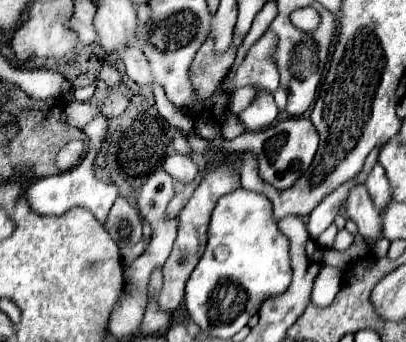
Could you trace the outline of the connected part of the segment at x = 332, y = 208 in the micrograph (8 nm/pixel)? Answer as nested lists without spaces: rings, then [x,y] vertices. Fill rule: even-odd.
[[[374,148],[374,150],[368,154],[362,172],[360,172],[356,178],[352,178],[350,182],[338,186],[334,192],[330,192],[330,196],[326,196],[326,198],[314,208],[314,212],[310,214],[310,222],[308,222],[308,232],[310,232],[312,238],[318,238],[318,236],[334,222],[334,218],[336,218],[336,214],[340,212],[340,208],[344,206],[350,190],[352,190],[354,186],[358,186],[358,184],[364,184],[368,172],[370,172],[370,170],[374,168],[374,164],[376,164],[378,152],[380,152],[380,150]]]

